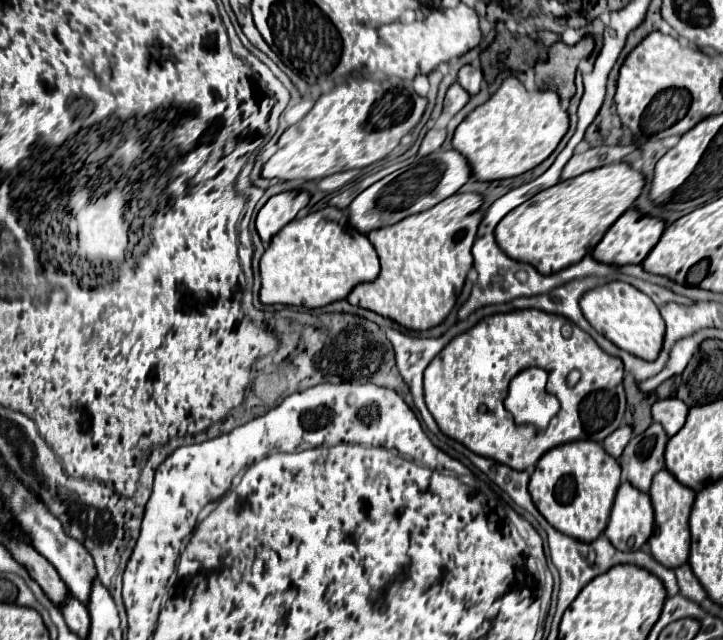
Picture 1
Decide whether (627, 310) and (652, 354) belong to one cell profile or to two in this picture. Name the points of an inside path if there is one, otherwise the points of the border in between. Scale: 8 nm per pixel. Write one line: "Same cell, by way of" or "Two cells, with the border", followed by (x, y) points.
Same cell, by way of (652, 345)

